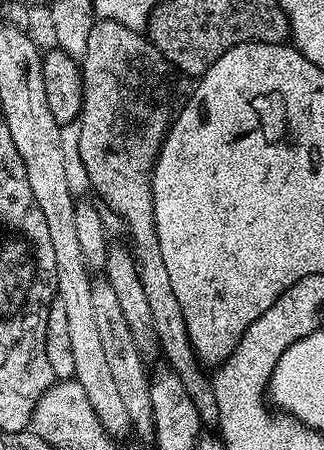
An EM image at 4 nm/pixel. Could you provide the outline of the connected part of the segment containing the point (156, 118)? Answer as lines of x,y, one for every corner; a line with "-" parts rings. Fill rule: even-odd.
99,19
89,32
81,72
83,109
77,118
80,129
78,164
87,172
86,182
93,193
95,189
96,195
127,224
131,256
135,258
145,299
149,299
149,315
153,315
157,349
159,345
167,360
164,362
179,376
189,399
193,399
200,422
204,426
218,426
215,387
208,378
207,381
203,378
204,370
187,335
185,315
181,315
181,303
177,303
177,295
173,295
173,283
169,283
169,271
165,268
155,230
151,170
155,168
155,158
173,120
171,93
167,90
169,66
155,44
140,30

